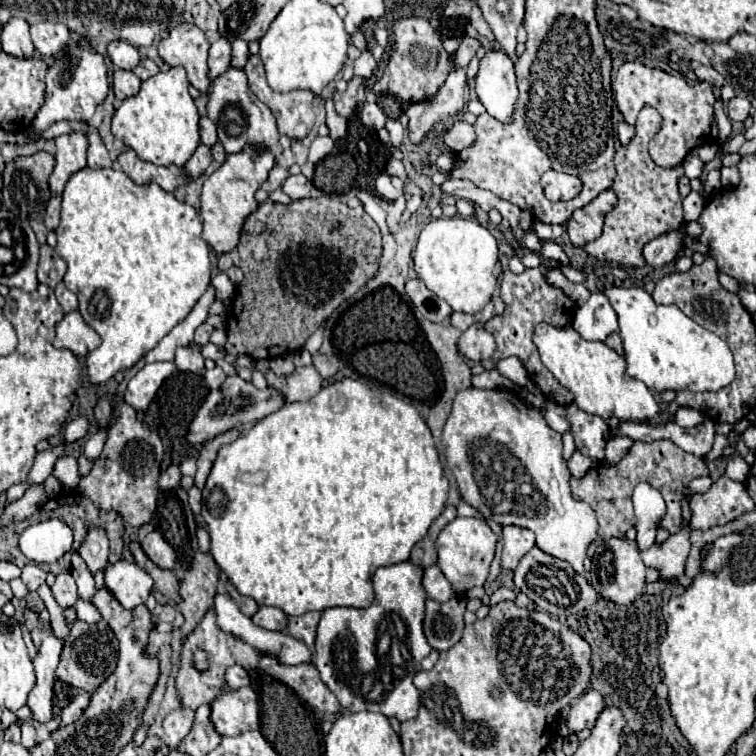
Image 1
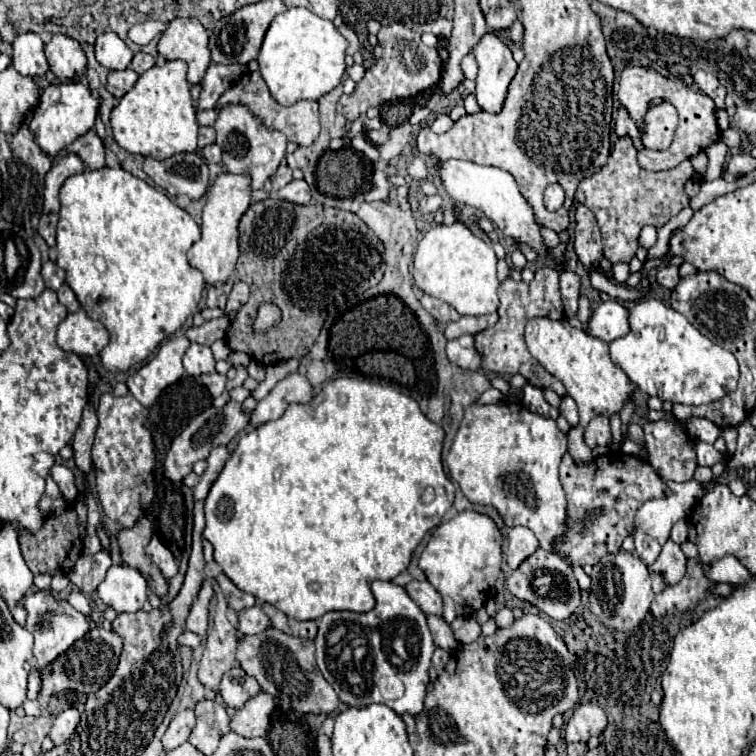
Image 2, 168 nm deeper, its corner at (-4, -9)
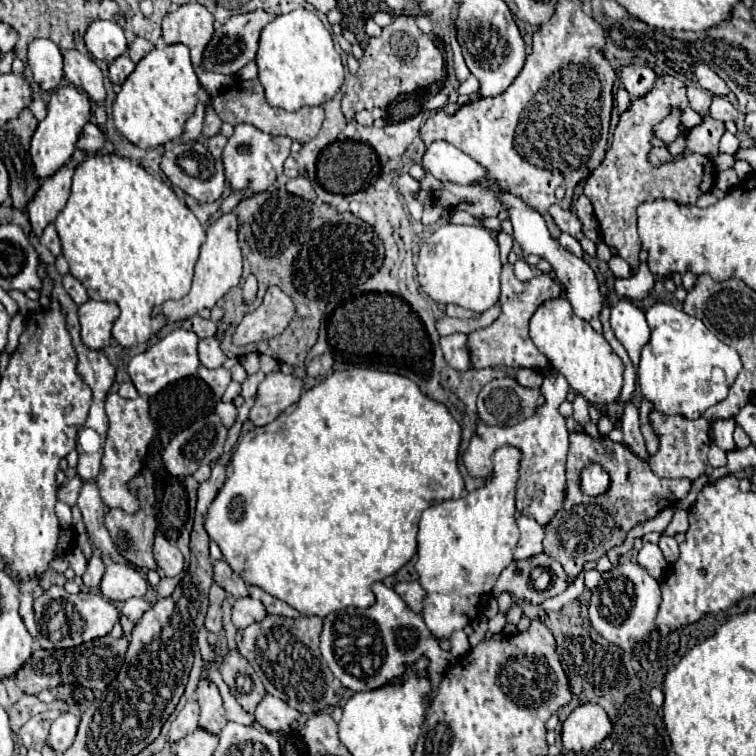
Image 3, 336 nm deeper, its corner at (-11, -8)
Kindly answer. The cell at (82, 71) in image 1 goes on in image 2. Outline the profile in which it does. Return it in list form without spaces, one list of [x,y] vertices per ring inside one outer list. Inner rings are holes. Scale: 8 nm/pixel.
[[[67,81],[67,83],[59,83],[59,85],[49,85],[43,91],[39,105],[33,111],[29,131],[35,139],[35,143],[45,153],[49,153],[49,157],[55,157],[59,151],[65,149],[65,145],[73,143],[77,137],[81,137],[89,129],[93,129],[97,113],[99,113],[99,99],[93,97],[93,91],[87,83]]]

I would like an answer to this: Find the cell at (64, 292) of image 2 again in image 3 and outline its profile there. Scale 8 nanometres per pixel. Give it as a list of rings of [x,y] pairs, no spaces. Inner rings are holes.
[[[70,274],[64,276],[64,290],[72,296],[72,300],[74,300],[78,306],[88,300],[88,294],[86,294],[86,288],[82,286],[82,282],[76,280],[76,278],[70,276]]]

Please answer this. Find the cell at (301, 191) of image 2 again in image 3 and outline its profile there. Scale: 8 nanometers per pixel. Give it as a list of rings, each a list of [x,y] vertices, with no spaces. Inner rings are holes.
[[[298,176],[298,178],[290,180],[286,184],[286,190],[300,196],[300,198],[304,198],[304,200],[316,200],[316,192],[314,192],[313,184],[308,178]]]

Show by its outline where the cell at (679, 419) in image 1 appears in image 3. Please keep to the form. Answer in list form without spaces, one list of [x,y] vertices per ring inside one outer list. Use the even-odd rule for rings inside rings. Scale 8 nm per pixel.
[[[718,418],[718,420],[714,420],[712,422],[712,430],[710,430],[714,444],[720,446],[726,452],[728,450],[736,450],[736,444],[734,444],[734,438],[732,438],[734,428],[736,428],[736,422],[732,418],[728,418],[728,420],[720,420]]]

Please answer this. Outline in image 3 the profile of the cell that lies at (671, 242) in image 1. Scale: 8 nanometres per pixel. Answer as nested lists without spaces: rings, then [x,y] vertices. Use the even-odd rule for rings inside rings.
[[[612,256],[610,262],[608,262],[608,268],[612,270],[614,276],[620,276],[620,278],[630,278],[630,266],[620,258],[620,256]]]

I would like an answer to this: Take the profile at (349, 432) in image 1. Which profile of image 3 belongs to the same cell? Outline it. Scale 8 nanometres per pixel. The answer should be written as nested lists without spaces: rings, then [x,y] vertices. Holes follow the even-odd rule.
[[[354,368],[354,370],[336,370],[326,380],[316,384],[314,388],[302,392],[300,400],[282,412],[274,422],[254,428],[242,436],[238,442],[232,460],[230,474],[220,488],[216,500],[208,508],[206,532],[220,546],[224,560],[236,570],[248,584],[260,586],[268,594],[288,602],[304,616],[320,616],[326,618],[330,612],[344,610],[348,606],[368,608],[374,604],[374,594],[370,586],[386,576],[398,572],[414,554],[416,554],[416,532],[420,514],[436,500],[460,498],[464,492],[464,480],[458,470],[458,450],[460,450],[460,424],[450,414],[450,410],[426,394],[402,374],[370,370],[370,368]]]

